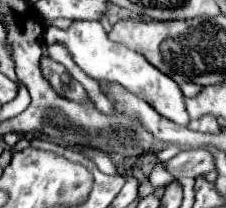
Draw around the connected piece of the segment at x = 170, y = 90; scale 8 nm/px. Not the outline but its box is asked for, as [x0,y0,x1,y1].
[47,20,189,126]

